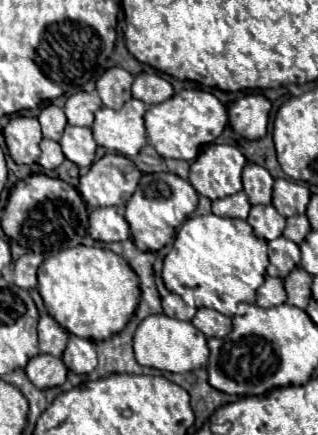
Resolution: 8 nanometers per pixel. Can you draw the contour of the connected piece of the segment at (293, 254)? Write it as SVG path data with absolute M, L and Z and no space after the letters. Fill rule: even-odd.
M285 236L269 242L269 268L267 274L275 278L285 278L293 268L299 266L299 246Z

